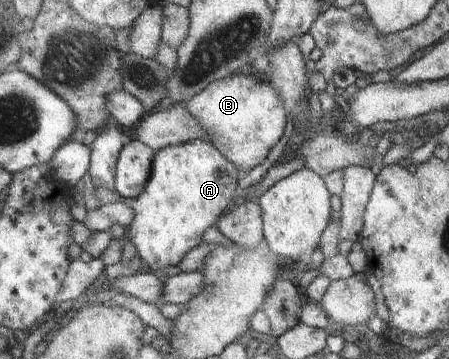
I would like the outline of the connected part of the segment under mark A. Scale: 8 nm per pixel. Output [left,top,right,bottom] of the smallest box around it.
[127,140,238,271]

